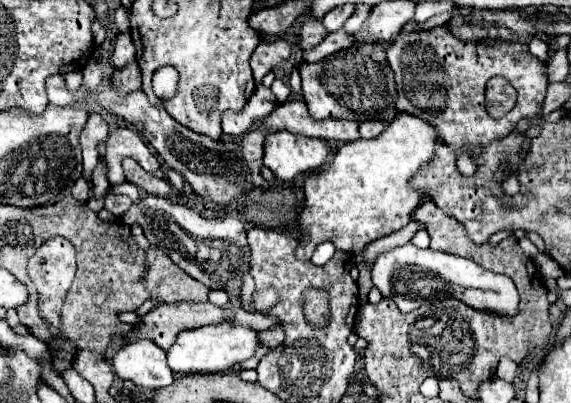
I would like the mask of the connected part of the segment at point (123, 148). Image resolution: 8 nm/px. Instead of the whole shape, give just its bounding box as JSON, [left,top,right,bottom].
[107,128,159,184]

